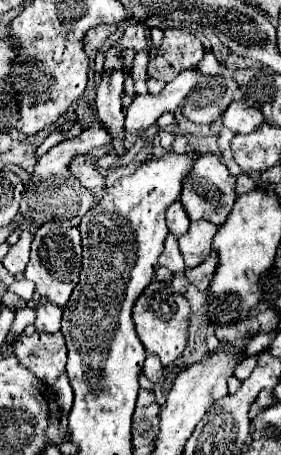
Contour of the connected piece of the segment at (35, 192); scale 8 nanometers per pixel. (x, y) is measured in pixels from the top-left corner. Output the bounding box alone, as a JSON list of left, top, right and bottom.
[24,122,110,226]

